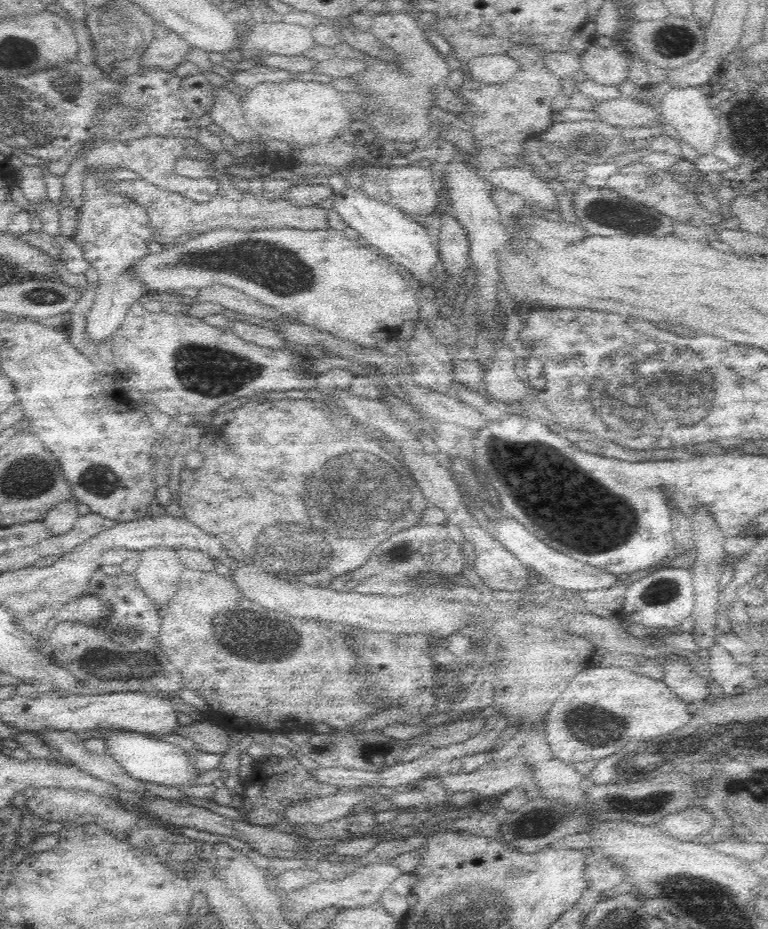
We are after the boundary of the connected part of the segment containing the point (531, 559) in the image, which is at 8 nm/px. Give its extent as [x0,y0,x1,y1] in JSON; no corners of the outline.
[489,515,616,591]

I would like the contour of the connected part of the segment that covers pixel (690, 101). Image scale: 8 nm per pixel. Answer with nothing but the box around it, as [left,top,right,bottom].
[656,86,720,155]

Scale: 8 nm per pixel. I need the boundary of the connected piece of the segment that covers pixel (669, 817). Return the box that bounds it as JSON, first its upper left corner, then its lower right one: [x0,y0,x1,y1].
[657,808,712,840]

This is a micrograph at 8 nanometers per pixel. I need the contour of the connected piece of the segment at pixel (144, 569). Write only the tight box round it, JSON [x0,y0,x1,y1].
[134,548,184,610]

